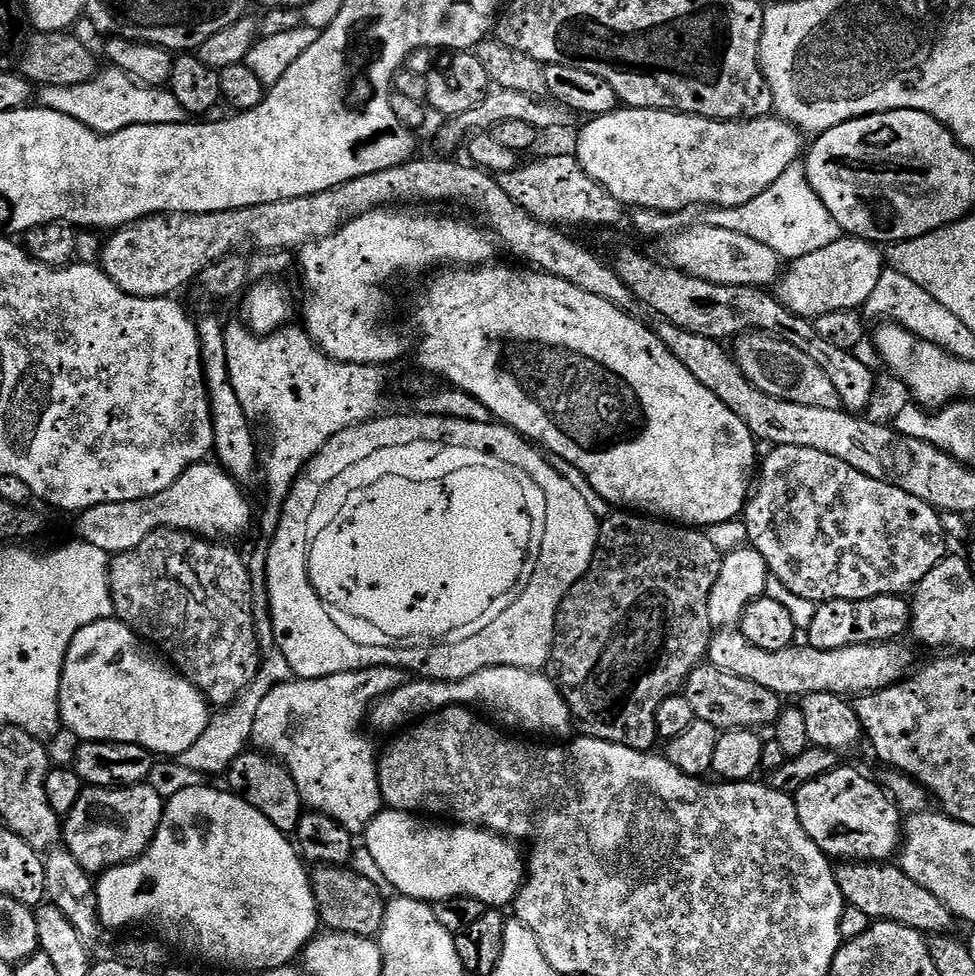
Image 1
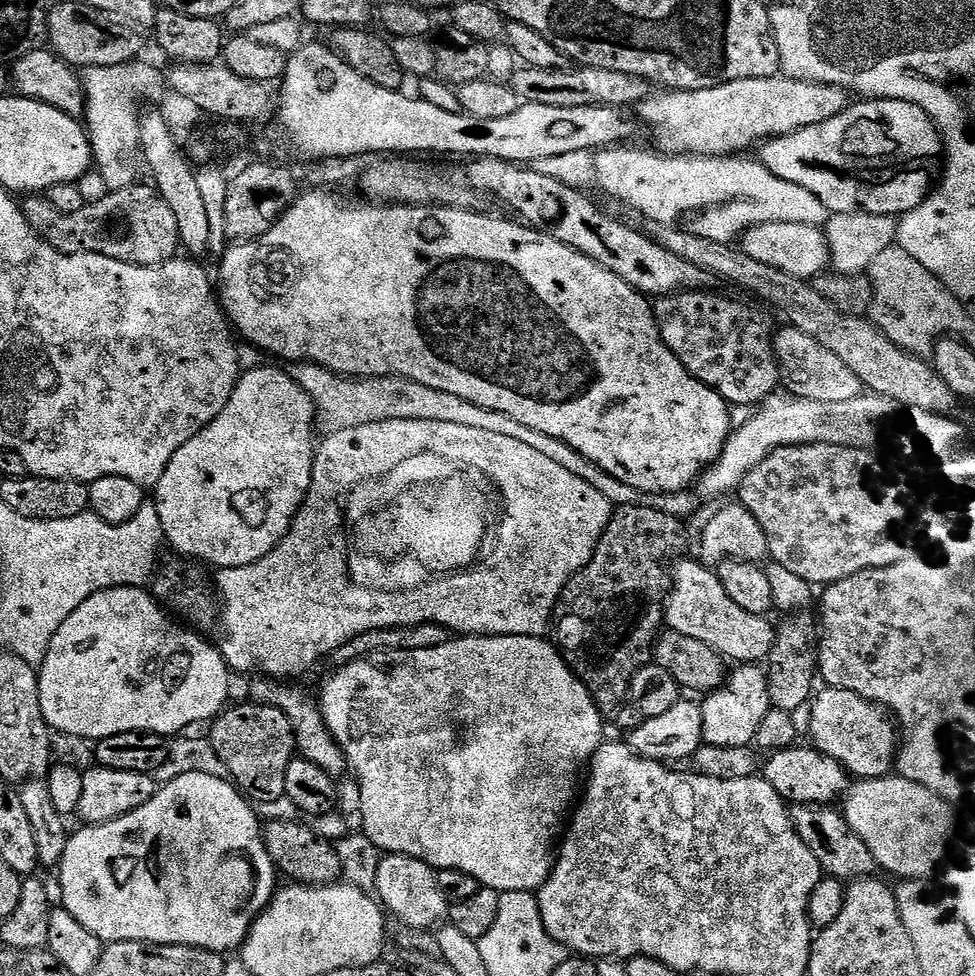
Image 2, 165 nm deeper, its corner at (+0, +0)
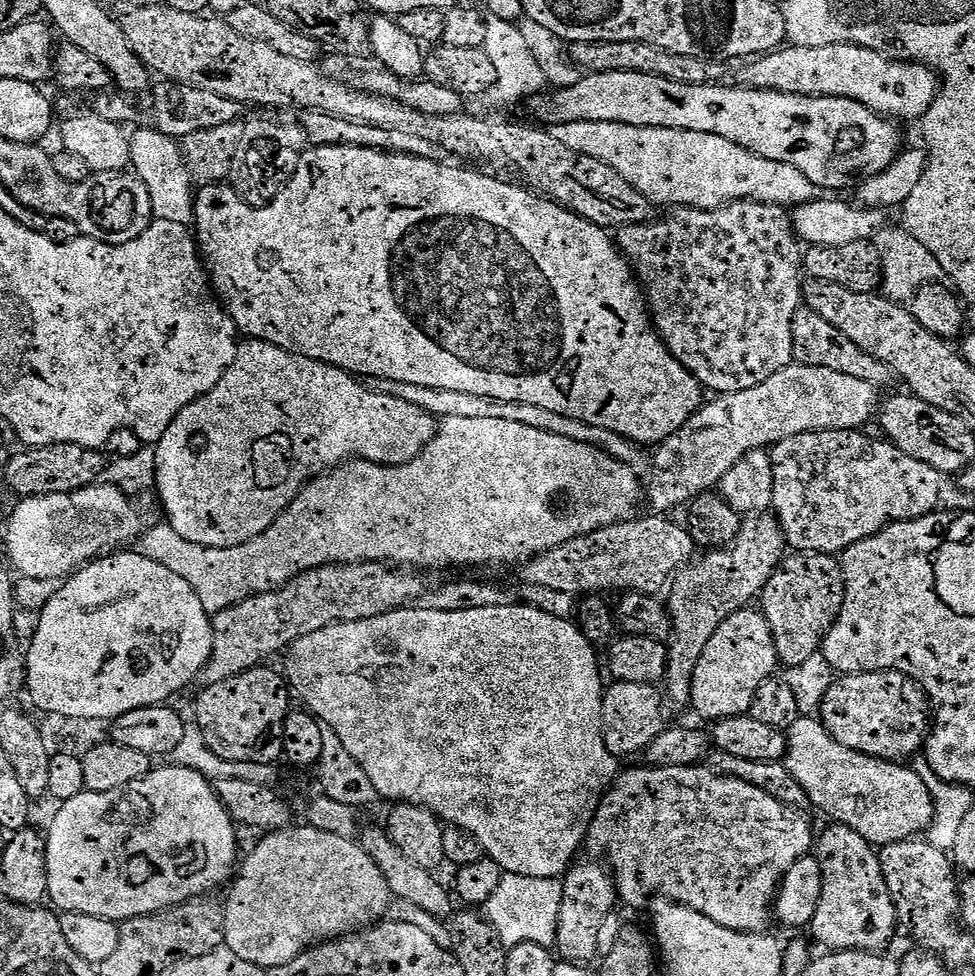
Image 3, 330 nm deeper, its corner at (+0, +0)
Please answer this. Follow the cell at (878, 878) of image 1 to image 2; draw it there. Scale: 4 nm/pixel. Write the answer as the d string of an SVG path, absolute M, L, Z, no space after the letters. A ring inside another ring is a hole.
M798 804L791 809L792 825L794 830L810 846L810 854L818 858L820 871L825 877L832 877L841 882L863 880L877 871L876 860L870 854L870 846L850 830L850 822L846 822L843 811L832 806L813 806L811 804Z

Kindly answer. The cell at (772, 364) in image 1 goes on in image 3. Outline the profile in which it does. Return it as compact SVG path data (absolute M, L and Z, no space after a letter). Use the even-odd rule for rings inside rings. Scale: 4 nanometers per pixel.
M802 306L794 314L792 359L797 364L828 367L830 370L841 371L842 374L853 375L862 382L868 382L873 390L883 390L882 388L888 388L892 383L894 384L890 366L878 362L878 358L874 358L858 346L854 346L854 342L850 342L850 338L846 338L846 334L842 334L842 330L834 330L834 326L830 326L830 322L826 322L826 318L822 318L822 314L814 314L814 310L810 310L806 306Z

